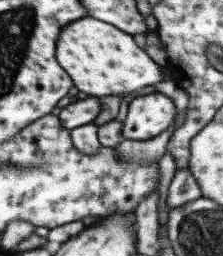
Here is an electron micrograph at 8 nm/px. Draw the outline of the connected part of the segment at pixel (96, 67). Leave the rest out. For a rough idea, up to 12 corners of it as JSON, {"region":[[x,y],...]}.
{"region":[[91,17],[59,31],[55,59],[79,91],[170,81],[131,35]]}

